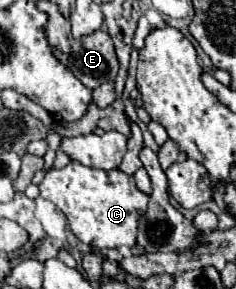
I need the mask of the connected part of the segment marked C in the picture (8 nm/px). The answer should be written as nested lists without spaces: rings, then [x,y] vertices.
[[[65,166],[47,174],[39,184],[41,198],[53,202],[65,214],[71,232],[95,248],[133,248],[137,226],[147,212],[149,196],[135,186],[135,178],[121,170],[91,170],[87,166]]]

